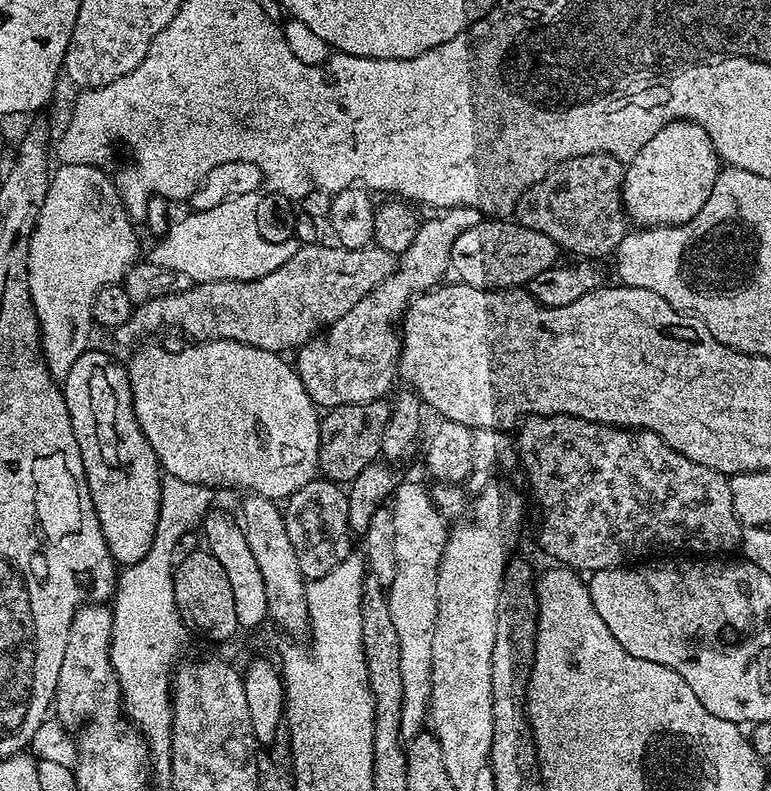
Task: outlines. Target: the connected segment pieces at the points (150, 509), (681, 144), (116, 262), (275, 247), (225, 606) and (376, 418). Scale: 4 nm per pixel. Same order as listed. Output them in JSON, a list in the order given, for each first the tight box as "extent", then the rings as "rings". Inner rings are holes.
[{"extent":[62,350,162,566],"rings":[[[89,350],[82,353],[74,366],[70,366],[70,374],[62,381],[62,391],[109,557],[113,561],[117,560],[120,566],[137,564],[150,550],[156,538],[156,523],[160,517],[162,469],[150,442],[144,437],[140,423],[136,421],[128,369],[123,363],[115,364],[104,352]]]},{"extent":[624,120,722,228],"rings":[[[675,120],[662,126],[638,154],[627,161],[624,169],[624,211],[633,225],[659,228],[685,224],[694,218],[710,198],[714,182],[722,171],[722,161],[700,124]]]},{"extent":[28,162,137,302],"rings":[[[64,162],[60,169],[51,173],[48,181],[46,202],[42,202],[32,237],[28,239],[28,289],[32,300],[42,302],[40,296],[66,298],[66,294],[80,294],[86,298],[88,286],[119,284],[128,269],[137,263],[136,232],[130,213],[124,207],[121,193],[111,192],[112,184],[104,180],[104,172],[95,163],[74,164]]]},{"extent":[149,192,300,283],"rings":[[[251,192],[228,199],[219,203],[211,210],[187,213],[188,216],[176,221],[166,236],[153,248],[149,263],[160,265],[175,273],[188,276],[193,283],[224,280],[254,280],[269,276],[290,260],[300,247],[297,239],[286,242],[272,242],[268,240],[257,222],[257,210],[260,208],[260,192]]]},{"extent":[172,550,238,640],"rings":[[[208,550],[192,552],[184,561],[175,565],[172,573],[172,589],[176,607],[189,625],[197,632],[205,632],[212,640],[228,640],[238,632],[237,611],[235,610],[234,591],[226,570]]]},{"extent":[319,399,389,474],"rings":[[[361,399],[358,404],[347,402],[327,409],[320,416],[319,467],[349,468],[350,473],[357,474],[364,467],[376,462],[381,455],[380,447],[389,415],[389,405],[383,399],[374,401]]]}]

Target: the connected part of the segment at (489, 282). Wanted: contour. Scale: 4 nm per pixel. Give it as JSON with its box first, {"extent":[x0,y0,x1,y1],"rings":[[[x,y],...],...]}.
{"extent":[450,218,560,290],"rings":[[[481,218],[474,227],[458,235],[450,264],[463,283],[475,288],[516,290],[527,286],[547,268],[557,267],[560,255],[560,245],[538,230],[530,230],[508,218]]]}

